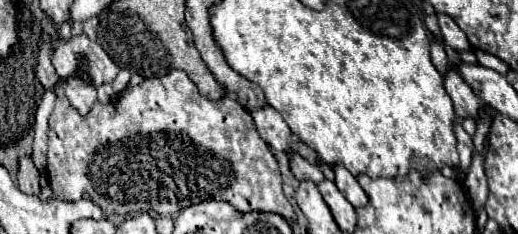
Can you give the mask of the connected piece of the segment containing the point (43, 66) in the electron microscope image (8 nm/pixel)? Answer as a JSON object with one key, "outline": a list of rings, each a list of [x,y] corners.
{"outline":[[[44,45],[40,49],[40,55],[38,55],[38,65],[36,65],[36,75],[40,79],[40,83],[44,85],[44,89],[52,89],[56,85],[56,81],[60,79],[58,73],[54,71],[52,63],[50,63],[50,47]]]}

